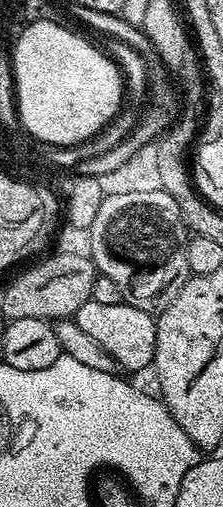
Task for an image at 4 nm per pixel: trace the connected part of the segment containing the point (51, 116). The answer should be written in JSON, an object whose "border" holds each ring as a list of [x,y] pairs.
{"border":[[[47,25],[40,33],[41,44],[33,44],[38,39],[38,29],[23,34],[21,48],[16,50],[17,69],[21,76],[21,109],[16,112],[29,123],[29,134],[35,139],[50,142],[77,144],[91,139],[100,128],[105,127],[123,107],[123,81],[117,65],[104,51],[97,52],[93,44],[88,44],[81,36],[73,36],[66,26]]]}

